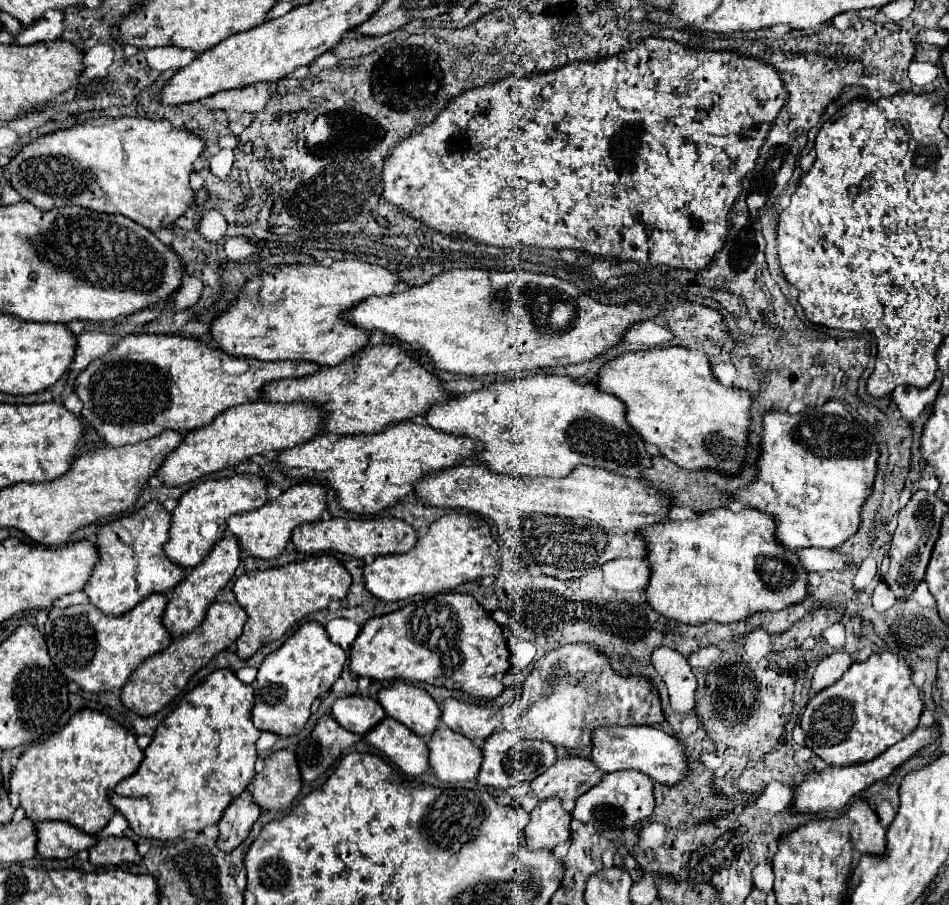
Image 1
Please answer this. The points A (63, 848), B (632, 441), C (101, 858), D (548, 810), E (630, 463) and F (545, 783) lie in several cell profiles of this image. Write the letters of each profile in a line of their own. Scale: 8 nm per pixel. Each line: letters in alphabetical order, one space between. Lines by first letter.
A
B E
C
D
F

